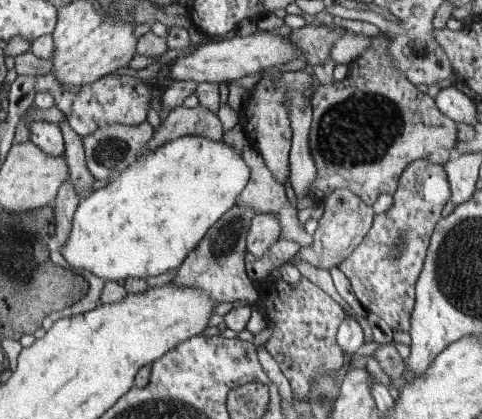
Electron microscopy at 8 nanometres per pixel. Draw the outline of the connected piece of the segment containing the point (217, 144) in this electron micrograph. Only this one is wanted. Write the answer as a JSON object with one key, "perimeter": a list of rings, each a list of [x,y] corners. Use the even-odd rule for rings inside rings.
{"perimeter":[[[195,135],[171,139],[163,147],[139,156],[105,187],[91,192],[78,203],[73,214],[73,228],[61,247],[61,255],[75,269],[89,271],[105,282],[129,277],[146,280],[175,269],[197,247],[205,232],[235,207],[236,198],[249,182],[249,172],[251,169],[245,159],[222,139],[211,141]]]}

